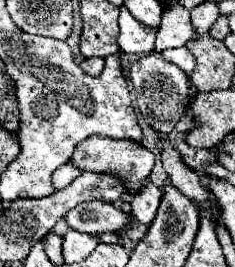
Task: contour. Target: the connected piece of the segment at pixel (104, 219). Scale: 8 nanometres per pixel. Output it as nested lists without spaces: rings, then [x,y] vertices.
[[[89,201],[73,207],[65,215],[65,223],[81,233],[97,235],[105,231],[119,231],[127,223],[127,215],[105,201]]]

